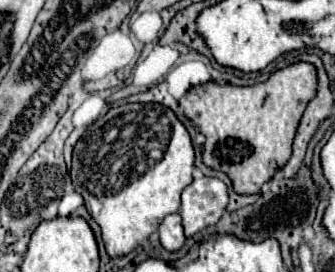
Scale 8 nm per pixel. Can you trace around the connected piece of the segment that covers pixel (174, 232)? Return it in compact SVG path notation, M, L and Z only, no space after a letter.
M171 213L163 219L163 223L159 227L159 237L161 237L161 245L167 251L177 251L183 247L185 233L181 227L181 215L179 213Z

